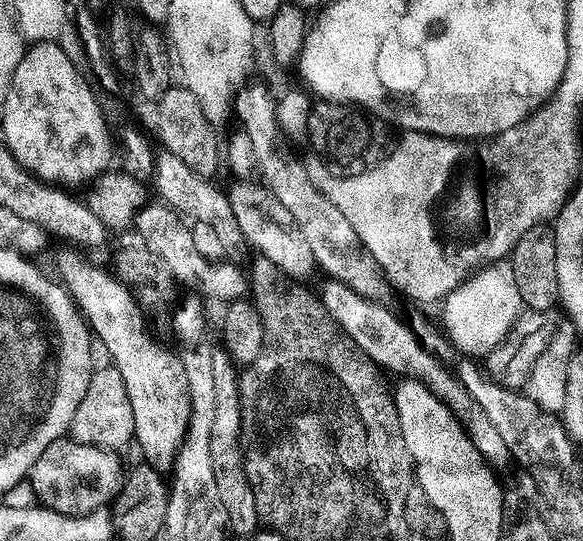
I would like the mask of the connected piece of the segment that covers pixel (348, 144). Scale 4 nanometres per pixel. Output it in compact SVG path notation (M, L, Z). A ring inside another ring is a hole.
M317 101L308 116L306 142L309 142L322 157L337 166L344 174L361 174L383 162L390 153L388 146L389 123L375 114L347 102Z

